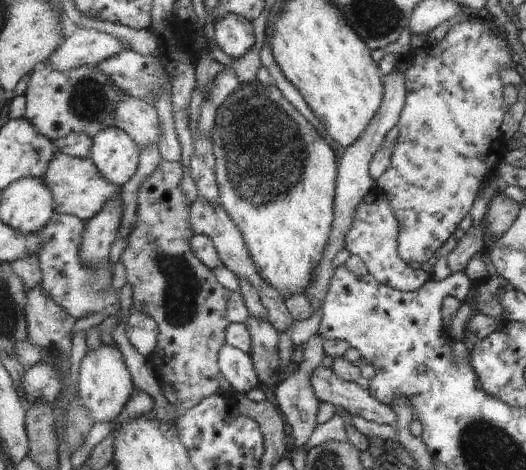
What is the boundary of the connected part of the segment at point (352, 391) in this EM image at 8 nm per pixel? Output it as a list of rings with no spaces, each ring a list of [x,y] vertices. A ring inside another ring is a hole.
[[[317,368],[312,375],[312,386],[319,401],[326,401],[367,421],[390,425],[395,429],[398,415],[391,404],[381,403],[357,382],[340,380],[331,368]]]

